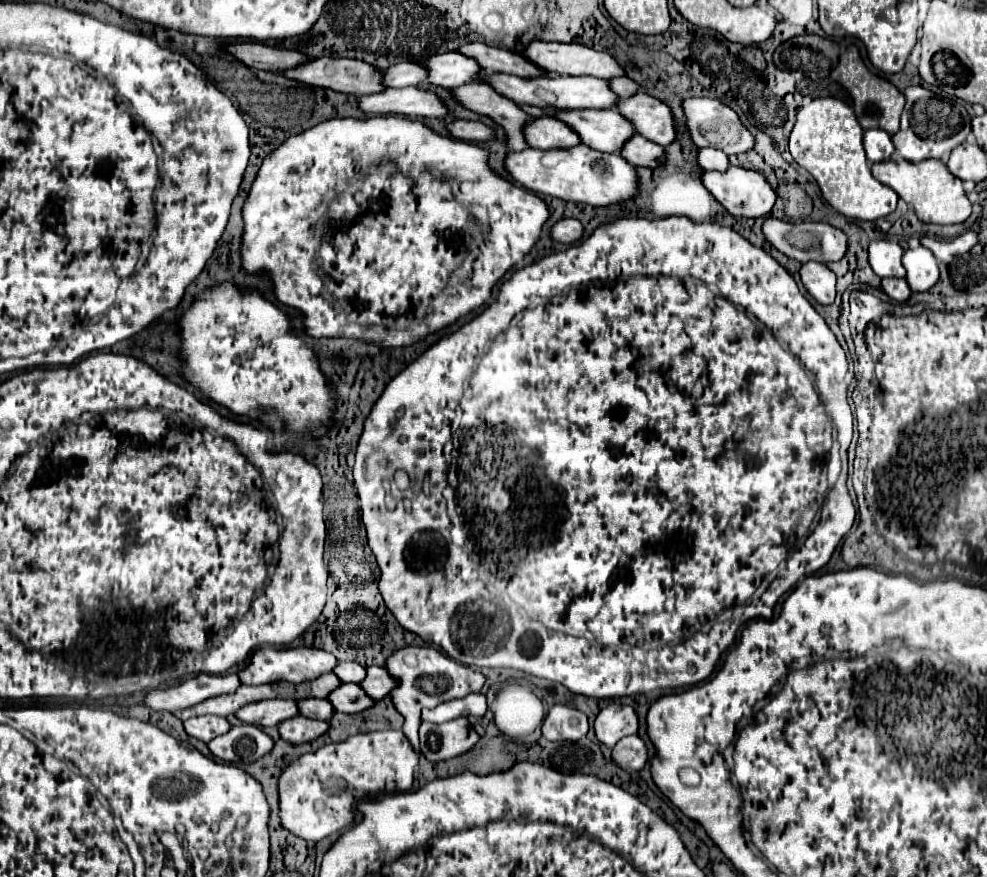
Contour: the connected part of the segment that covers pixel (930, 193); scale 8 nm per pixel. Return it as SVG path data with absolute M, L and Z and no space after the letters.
M895 153L887 161L873 163L871 173L877 181L889 185L899 195L899 199L911 205L919 221L937 223L937 225L953 225L953 223L963 223L971 215L971 203L965 197L961 179L949 173L947 161L949 161L949 155L947 159L925 159L919 163L911 163Z

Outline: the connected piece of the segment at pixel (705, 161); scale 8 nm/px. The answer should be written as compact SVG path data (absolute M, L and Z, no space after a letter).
M705 147L697 151L697 165L703 169L717 169L717 171L725 171L725 167L729 167L729 159L723 151Z

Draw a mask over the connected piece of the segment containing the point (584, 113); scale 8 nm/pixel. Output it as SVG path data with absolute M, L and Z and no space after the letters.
M519 105L531 117L555 117L567 123L581 139L583 145L605 151L605 153L619 153L621 143L633 135L633 127L629 121L617 113L617 109L555 109L555 107L533 107L533 105Z

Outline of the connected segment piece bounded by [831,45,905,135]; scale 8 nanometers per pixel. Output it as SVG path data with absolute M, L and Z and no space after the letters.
M855 45L847 47L847 51L841 55L839 65L831 71L831 79L841 83L853 97L853 109L855 109L855 115L863 129L883 129L889 135L897 133L899 117L901 117L901 111L905 105L905 95L887 79L881 79L875 73L867 71L867 67L859 55L859 49Z

